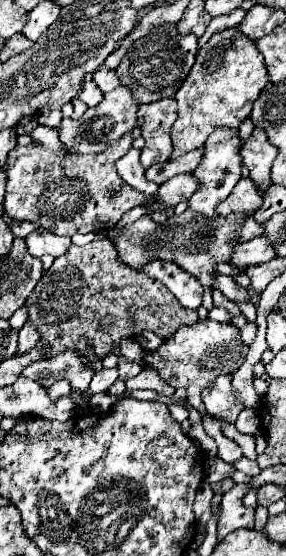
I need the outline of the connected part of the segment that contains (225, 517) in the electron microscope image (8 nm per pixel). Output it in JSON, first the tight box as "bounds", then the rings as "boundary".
{"bounds":[217,484,255,540],"boundary":[[[237,484],[223,496],[223,500],[219,504],[221,514],[219,514],[219,522],[217,522],[219,540],[223,540],[229,532],[233,532],[237,528],[253,528],[255,510],[243,506],[243,496],[247,492],[249,492],[249,484]]]}

